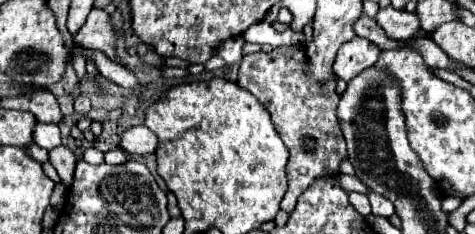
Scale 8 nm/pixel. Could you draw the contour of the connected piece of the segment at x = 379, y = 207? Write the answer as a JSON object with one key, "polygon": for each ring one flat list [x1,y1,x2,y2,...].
{"polygon":[[370,192,370,194,368,194,368,198,370,198,370,204,372,204,372,214,374,214,374,216,390,218,390,216,394,214,394,212,392,212,392,202,390,202,390,200,386,200,384,196]]}

